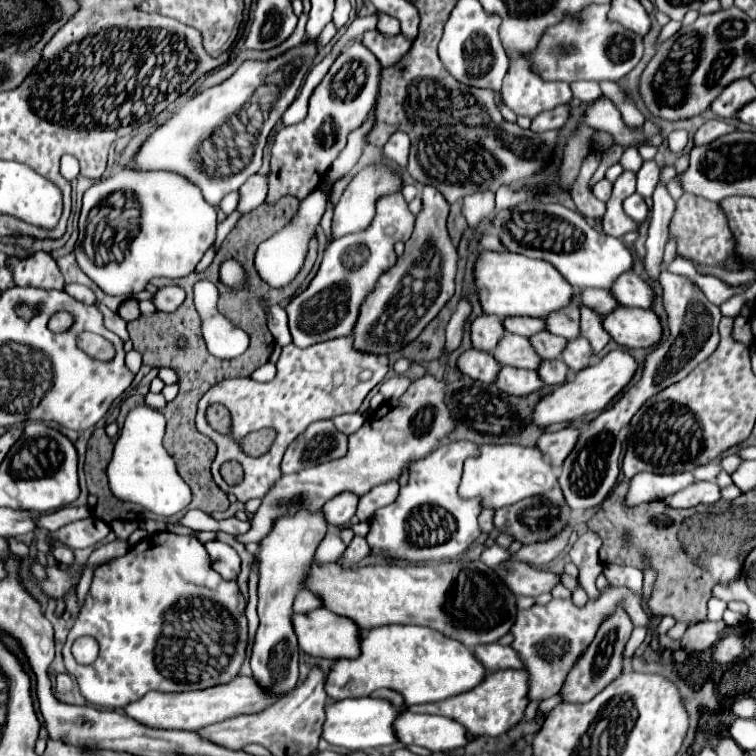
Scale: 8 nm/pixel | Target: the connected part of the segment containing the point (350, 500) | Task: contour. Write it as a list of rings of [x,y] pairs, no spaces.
[[[341,493],[341,497],[335,497],[333,501],[325,503],[323,515],[325,515],[327,525],[339,527],[339,525],[349,523],[355,511],[357,511],[357,497],[353,497],[351,493]]]

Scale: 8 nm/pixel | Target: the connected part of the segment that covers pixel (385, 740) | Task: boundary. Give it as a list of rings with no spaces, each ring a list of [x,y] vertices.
[[[361,697],[361,699],[343,699],[333,705],[325,707],[325,723],[321,737],[337,747],[343,747],[347,751],[369,751],[379,749],[391,743],[397,743],[393,733],[393,721],[397,715],[401,715],[403,709],[393,707],[385,699],[373,699],[373,697]]]

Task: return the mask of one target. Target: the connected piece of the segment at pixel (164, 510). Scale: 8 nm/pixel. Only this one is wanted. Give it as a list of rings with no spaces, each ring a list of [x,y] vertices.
[[[147,405],[131,409],[115,443],[107,477],[115,497],[137,503],[145,509],[157,509],[159,515],[173,515],[183,511],[183,507],[191,503],[191,489],[183,483],[181,475],[177,473],[173,457],[161,445],[163,435],[165,435],[163,413]]]

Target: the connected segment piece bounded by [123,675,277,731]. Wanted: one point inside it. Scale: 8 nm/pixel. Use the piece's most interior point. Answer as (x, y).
(190, 711)

